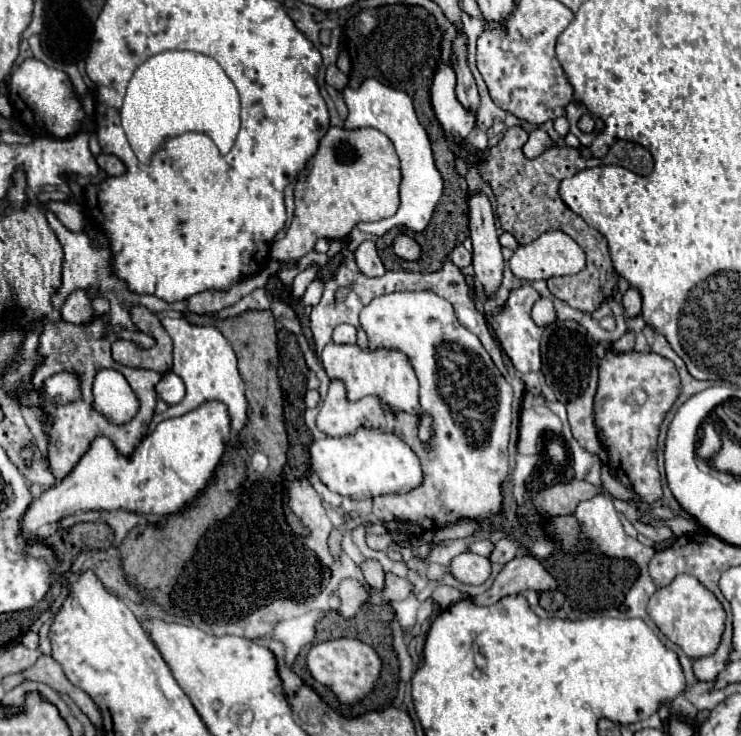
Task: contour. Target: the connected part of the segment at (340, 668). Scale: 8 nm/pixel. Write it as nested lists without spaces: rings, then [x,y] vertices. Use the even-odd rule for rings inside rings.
[[[339,638],[339,640],[315,644],[307,656],[307,668],[313,674],[313,678],[329,686],[343,704],[353,704],[373,688],[381,670],[381,658],[371,646],[359,640]]]

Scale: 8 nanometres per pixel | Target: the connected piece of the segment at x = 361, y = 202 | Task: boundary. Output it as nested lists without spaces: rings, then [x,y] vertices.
[[[331,126],[319,142],[317,154],[307,162],[305,178],[295,184],[295,218],[285,238],[273,244],[271,256],[287,262],[307,254],[319,238],[339,240],[359,220],[381,220],[399,208],[401,170],[391,140],[375,128],[345,130]]]

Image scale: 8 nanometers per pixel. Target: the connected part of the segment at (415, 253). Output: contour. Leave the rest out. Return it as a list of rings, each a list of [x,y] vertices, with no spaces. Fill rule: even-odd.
[[[397,236],[393,250],[399,258],[405,258],[405,260],[417,260],[421,256],[419,244],[415,240],[411,240],[409,236]]]

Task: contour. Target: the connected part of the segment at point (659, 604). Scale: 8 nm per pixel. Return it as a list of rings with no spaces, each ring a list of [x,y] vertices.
[[[679,574],[673,578],[669,586],[657,588],[657,592],[651,596],[647,612],[651,620],[657,624],[657,628],[681,650],[697,660],[701,656],[709,656],[713,648],[721,642],[723,624],[725,624],[725,610],[721,602],[715,598],[713,592],[709,592],[695,576],[691,574]]]

